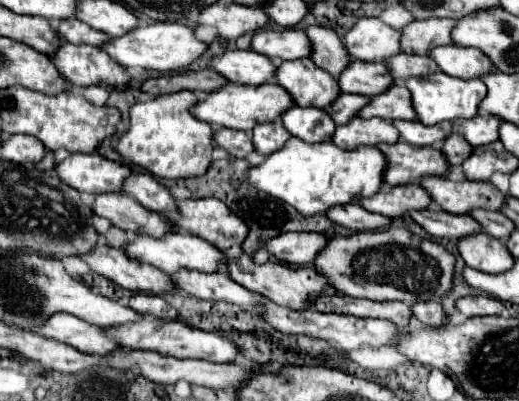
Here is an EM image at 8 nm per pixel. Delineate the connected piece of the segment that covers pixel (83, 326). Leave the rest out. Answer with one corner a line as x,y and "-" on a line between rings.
53,315
41,331
35,331
37,335
45,335
47,339
57,339
61,343
67,343
75,347
81,353
93,353
93,355
105,355
113,349
119,349
117,343
109,341
103,333
103,327
91,325
79,317
73,315

